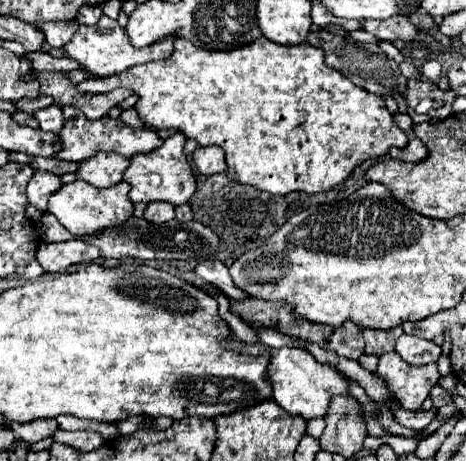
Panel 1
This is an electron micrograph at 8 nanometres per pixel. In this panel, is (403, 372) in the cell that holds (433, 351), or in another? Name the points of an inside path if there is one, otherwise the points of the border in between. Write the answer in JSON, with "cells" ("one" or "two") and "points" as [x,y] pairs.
{"cells":"two","points":[[395,351],[398,352],[398,354],[400,354],[400,356],[406,362],[408,362],[408,364],[419,366],[430,362],[437,362]]}

